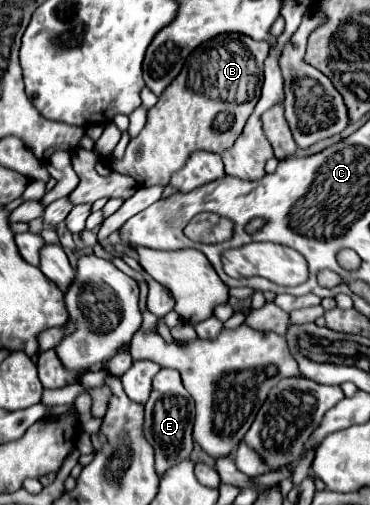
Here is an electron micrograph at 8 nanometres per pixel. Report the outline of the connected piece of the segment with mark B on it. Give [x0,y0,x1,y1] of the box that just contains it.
[105,33,269,187]

